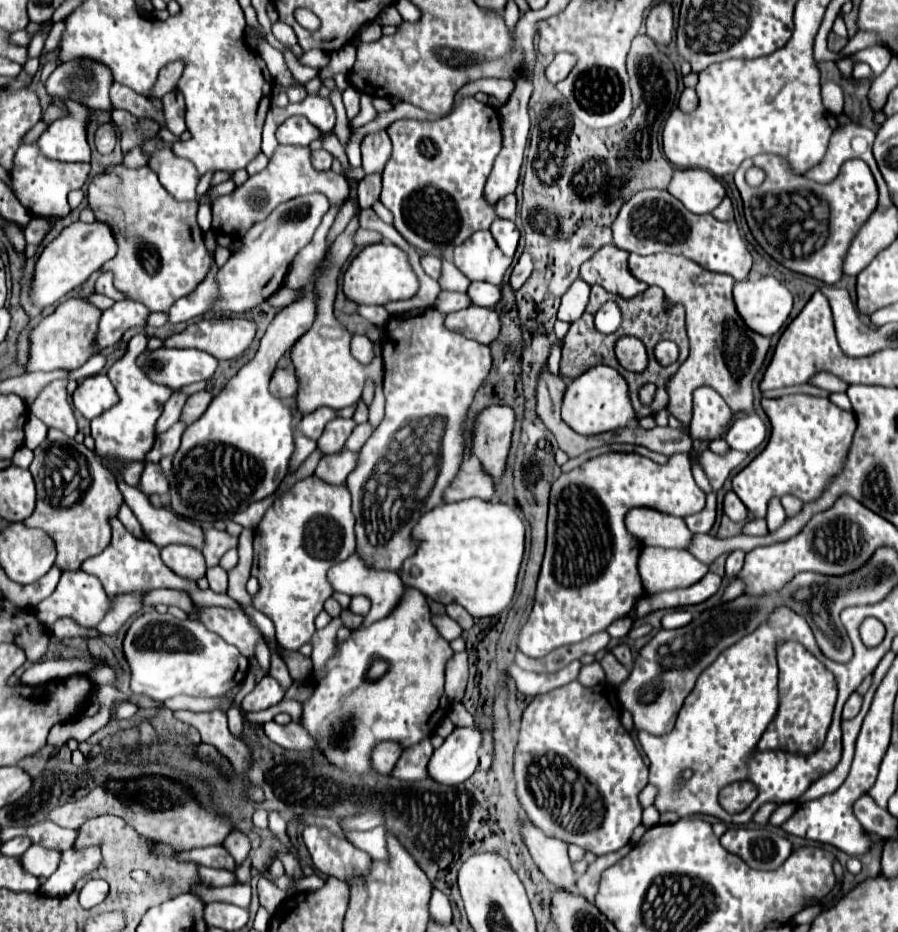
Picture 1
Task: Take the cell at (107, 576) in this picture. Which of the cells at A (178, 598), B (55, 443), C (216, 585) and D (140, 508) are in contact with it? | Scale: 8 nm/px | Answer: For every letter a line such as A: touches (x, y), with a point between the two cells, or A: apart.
A: touches (176, 589)
B: touches (105, 547)
C: touches (217, 592)
D: touches (152, 542)

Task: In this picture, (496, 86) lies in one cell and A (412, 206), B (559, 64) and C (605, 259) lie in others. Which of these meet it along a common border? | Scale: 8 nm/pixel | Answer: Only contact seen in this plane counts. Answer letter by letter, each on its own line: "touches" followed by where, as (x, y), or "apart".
A: touches (466, 96)
B: apart
C: apart

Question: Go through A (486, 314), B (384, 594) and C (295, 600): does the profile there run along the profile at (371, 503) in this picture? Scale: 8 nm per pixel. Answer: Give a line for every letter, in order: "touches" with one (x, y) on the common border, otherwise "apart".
A: touches (462, 334)
B: touches (373, 565)
C: touches (353, 515)

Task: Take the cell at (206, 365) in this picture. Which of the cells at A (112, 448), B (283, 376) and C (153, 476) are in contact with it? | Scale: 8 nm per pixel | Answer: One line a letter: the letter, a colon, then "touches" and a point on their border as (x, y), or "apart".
A: touches (155, 381)
B: apart
C: apart

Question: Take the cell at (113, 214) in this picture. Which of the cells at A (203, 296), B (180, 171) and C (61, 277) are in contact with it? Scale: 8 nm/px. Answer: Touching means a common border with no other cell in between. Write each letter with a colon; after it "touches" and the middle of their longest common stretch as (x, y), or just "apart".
A: touches (193, 289)
B: touches (166, 189)
C: touches (114, 239)

